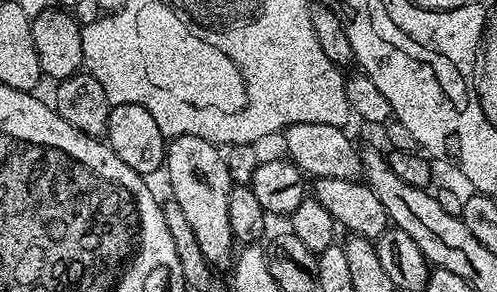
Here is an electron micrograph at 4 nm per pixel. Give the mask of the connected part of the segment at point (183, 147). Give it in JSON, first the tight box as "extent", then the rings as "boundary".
{"extent":[165,136,236,268],"boundary":[[[177,136],[168,141],[165,163],[165,175],[167,174],[168,180],[171,181],[170,197],[181,208],[181,212],[185,212],[185,220],[189,220],[189,228],[193,228],[193,236],[197,236],[197,244],[201,252],[215,268],[223,265],[226,267],[232,261],[231,246],[236,245],[235,234],[229,226],[229,196],[233,183],[224,155],[224,151],[216,143],[205,140],[201,136]]]}

